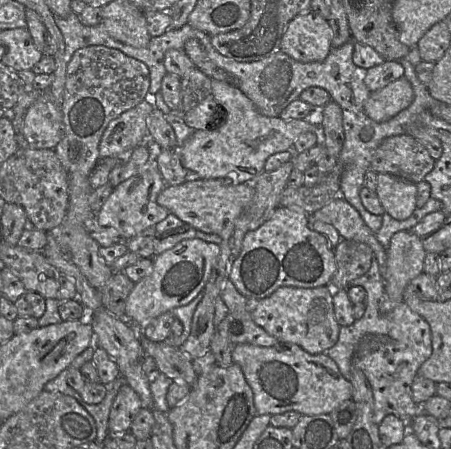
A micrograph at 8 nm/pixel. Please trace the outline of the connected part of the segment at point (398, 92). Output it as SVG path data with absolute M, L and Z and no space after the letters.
M402 76L384 88L370 92L364 104L364 112L375 122L386 122L410 106L413 100L413 88Z

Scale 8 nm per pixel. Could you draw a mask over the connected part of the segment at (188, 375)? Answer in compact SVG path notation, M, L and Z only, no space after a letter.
M142 335L139 337L143 351L155 360L157 370L173 381L185 382L190 387L195 384L198 375L192 366L192 360L179 347L154 342Z

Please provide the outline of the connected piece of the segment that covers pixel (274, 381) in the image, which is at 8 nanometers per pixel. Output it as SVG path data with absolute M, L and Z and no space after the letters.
M277 343L271 347L236 344L232 360L238 364L251 387L257 415L278 415L287 411L301 415L330 414L353 397L353 385L326 353L309 354L300 346Z

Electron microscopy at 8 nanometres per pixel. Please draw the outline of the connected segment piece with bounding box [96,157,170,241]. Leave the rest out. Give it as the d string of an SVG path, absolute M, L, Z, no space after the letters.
M153 157L151 163L139 174L123 181L113 189L96 215L97 223L103 227L115 228L122 237L121 241L128 241L147 228L155 227L170 213L167 208L157 203L157 197L165 186L166 183Z

